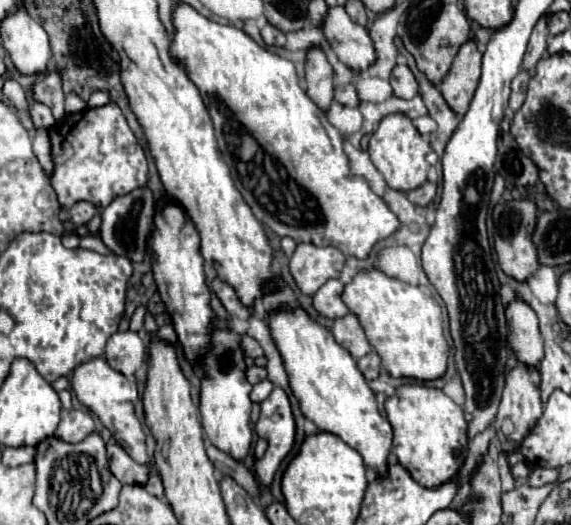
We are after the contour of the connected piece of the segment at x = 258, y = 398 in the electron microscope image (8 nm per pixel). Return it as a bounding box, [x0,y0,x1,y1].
[251,380,273,402]

